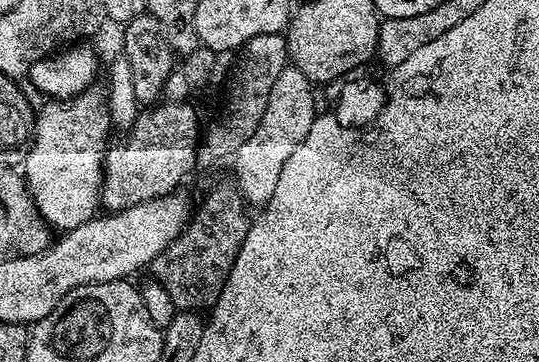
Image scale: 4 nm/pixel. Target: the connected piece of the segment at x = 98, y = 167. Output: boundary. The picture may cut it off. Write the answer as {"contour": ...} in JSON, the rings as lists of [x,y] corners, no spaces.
{"contour":[[[97,88],[84,90],[74,98],[49,100],[46,106],[36,111],[33,137],[23,163],[23,177],[37,206],[37,213],[54,231],[68,232],[79,224],[91,220],[101,206],[101,183],[105,180],[105,152],[110,145],[109,108],[107,98]]]}

